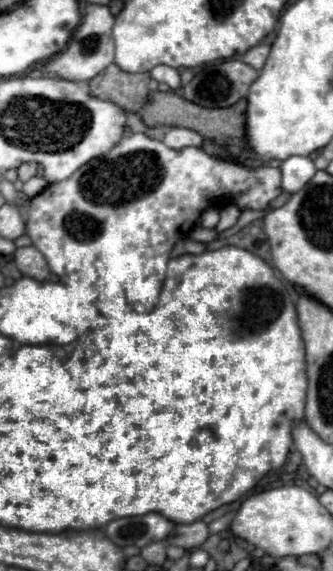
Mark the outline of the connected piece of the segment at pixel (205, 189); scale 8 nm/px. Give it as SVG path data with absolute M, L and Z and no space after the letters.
M128 134L124 136L110 152L90 160L88 164L84 164L82 168L78 168L68 180L62 180L62 182L56 182L56 184L50 184L44 192L40 192L38 196L34 198L26 198L26 196L20 196L24 198L24 206L28 210L28 216L26 216L26 234L32 238L32 244L44 254L50 270L60 278L60 282L64 282L68 288L80 288L80 284L88 290L88 296L90 300L98 306L98 310L106 316L106 318L114 318L114 316L122 316L126 312L150 312L156 308L158 304L158 294L160 294L160 288L162 288L162 282L164 282L164 276L166 276L166 264L168 264L168 258L170 258L170 250L174 248L182 228L184 228L184 234L186 234L186 224L188 222L188 232L194 228L196 220L200 218L200 214L208 208L208 206L214 206L220 198L226 198L226 196L232 196L232 202L238 204L240 208L252 208L252 210L264 210L278 194L280 194L280 170L278 168L268 168L268 166L260 166L256 170L248 170L244 168L242 164L232 164L232 162L226 162L226 160L216 160L212 156L208 156L204 150L200 148L182 148L182 150L172 150L168 146L164 146L164 142L160 140L154 140L146 134Z

